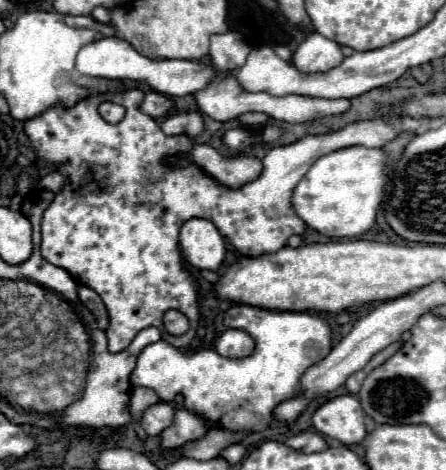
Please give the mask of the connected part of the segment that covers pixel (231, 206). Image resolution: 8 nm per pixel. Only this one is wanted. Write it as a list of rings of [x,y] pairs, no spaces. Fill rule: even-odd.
[[[128,89],[124,93],[92,95],[80,101],[72,109],[64,109],[62,105],[50,107],[42,115],[28,119],[24,123],[24,133],[28,135],[38,157],[44,159],[46,163],[60,163],[62,167],[58,171],[70,177],[70,183],[54,197],[52,205],[46,209],[42,217],[42,257],[52,265],[60,265],[80,285],[94,289],[102,297],[110,315],[110,325],[106,329],[106,335],[108,335],[108,349],[112,353],[126,349],[130,341],[136,337],[136,333],[146,327],[158,327],[162,331],[162,339],[174,347],[186,347],[194,339],[198,319],[200,319],[198,293],[196,293],[198,287],[194,277],[182,269],[180,255],[178,255],[178,231],[184,221],[192,217],[206,217],[220,229],[220,233],[234,245],[234,249],[242,257],[274,253],[276,249],[282,249],[286,245],[290,235],[302,235],[306,229],[306,223],[296,215],[292,207],[292,191],[318,157],[350,145],[384,147],[388,141],[392,141],[398,135],[396,129],[398,123],[400,123],[400,131],[416,131],[422,123],[428,123],[428,119],[390,115],[388,121],[384,119],[358,121],[346,125],[338,133],[308,135],[292,145],[272,147],[264,157],[264,171],[256,181],[250,181],[240,189],[228,189],[224,185],[218,185],[206,173],[202,173],[196,165],[170,167],[164,163],[164,159],[170,155],[190,151],[192,141],[186,135],[176,135],[176,137],[164,135],[158,121],[154,121],[152,117],[140,111],[142,99],[144,93],[140,89]],[[104,101],[118,103],[126,109],[124,119],[118,125],[110,125],[100,117],[98,105]],[[168,309],[182,311],[190,319],[190,329],[184,335],[174,337],[164,331],[162,315]]]

